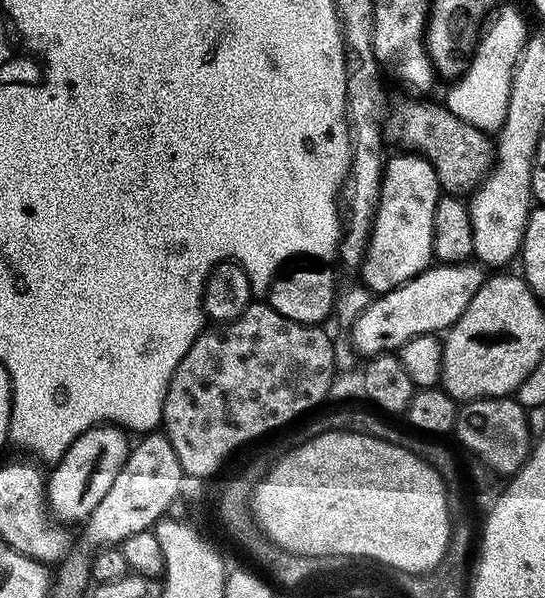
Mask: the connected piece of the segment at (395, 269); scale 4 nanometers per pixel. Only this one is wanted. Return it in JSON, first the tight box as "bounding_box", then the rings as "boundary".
{"bounding_box":[360,150,440,294],"boundary":[[[402,150],[399,156],[389,157],[382,170],[382,186],[378,205],[374,214],[370,241],[366,246],[366,254],[360,265],[361,283],[371,293],[381,294],[388,290],[396,290],[404,282],[416,278],[425,268],[431,267],[435,259],[433,250],[433,216],[436,214],[437,202],[440,197],[438,175],[431,164],[417,152]]]}

